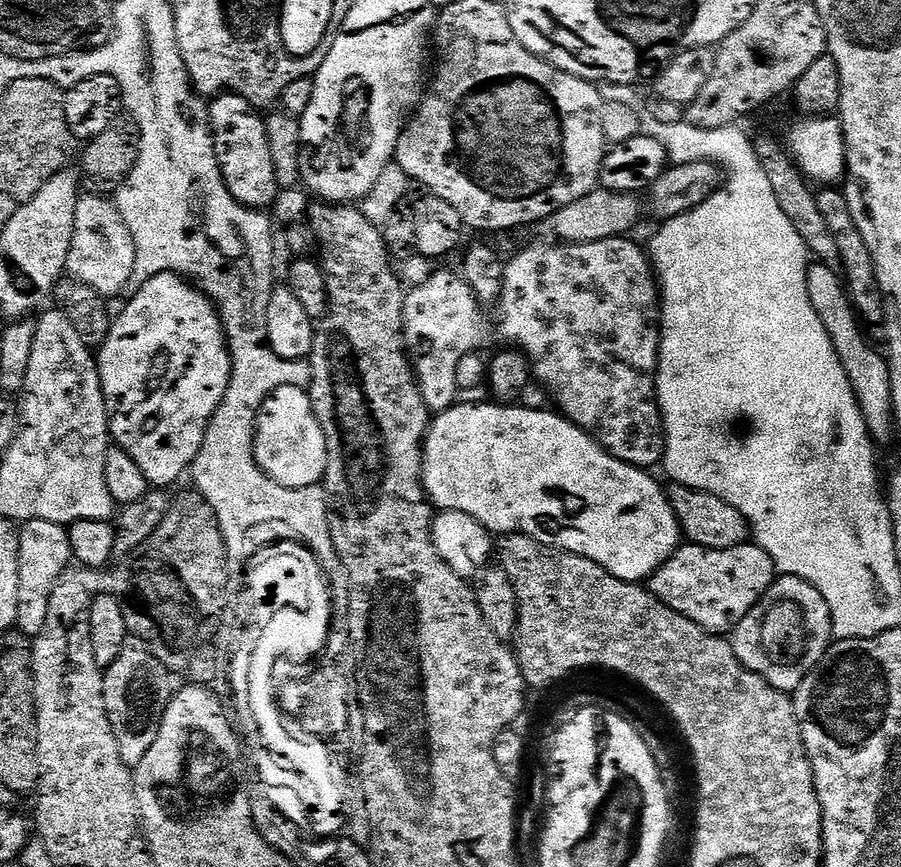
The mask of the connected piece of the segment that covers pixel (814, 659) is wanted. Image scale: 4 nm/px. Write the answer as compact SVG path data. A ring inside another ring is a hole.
M780 576L773 580L767 592L740 619L730 633L730 643L742 667L756 672L774 688L789 694L795 693L805 672L811 672L824 658L830 647L832 615L826 606L826 598L810 583L797 576Z

